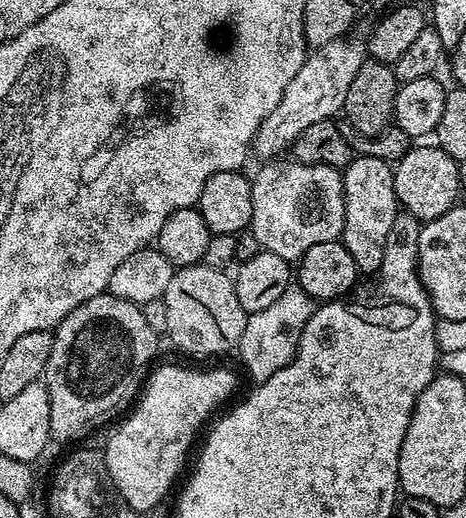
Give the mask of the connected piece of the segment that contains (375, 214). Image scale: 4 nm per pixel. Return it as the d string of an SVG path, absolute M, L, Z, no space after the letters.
M356 154L342 168L343 192L345 193L345 225L341 241L353 257L361 273L379 270L388 246L387 238L396 230L395 218L401 215L399 198L395 192L395 172L392 164L381 157Z

